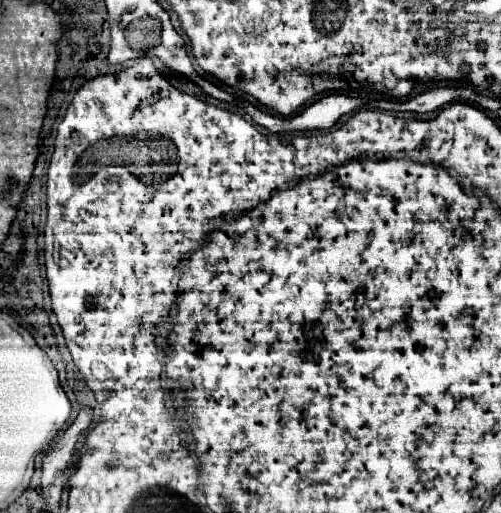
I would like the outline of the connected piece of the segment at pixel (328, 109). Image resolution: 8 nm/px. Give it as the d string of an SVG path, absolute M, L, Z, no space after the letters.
M327 95L319 101L315 101L313 105L305 107L301 113L291 115L291 117L281 117L281 115L271 115L271 113L263 113L255 107L247 105L247 113L253 117L255 123L259 123L261 127L269 129L269 131L287 131L287 129L295 129L295 131L321 131L321 129L331 129L341 115L347 115L351 111L355 111L361 105L359 99L353 97L345 97L345 95Z

